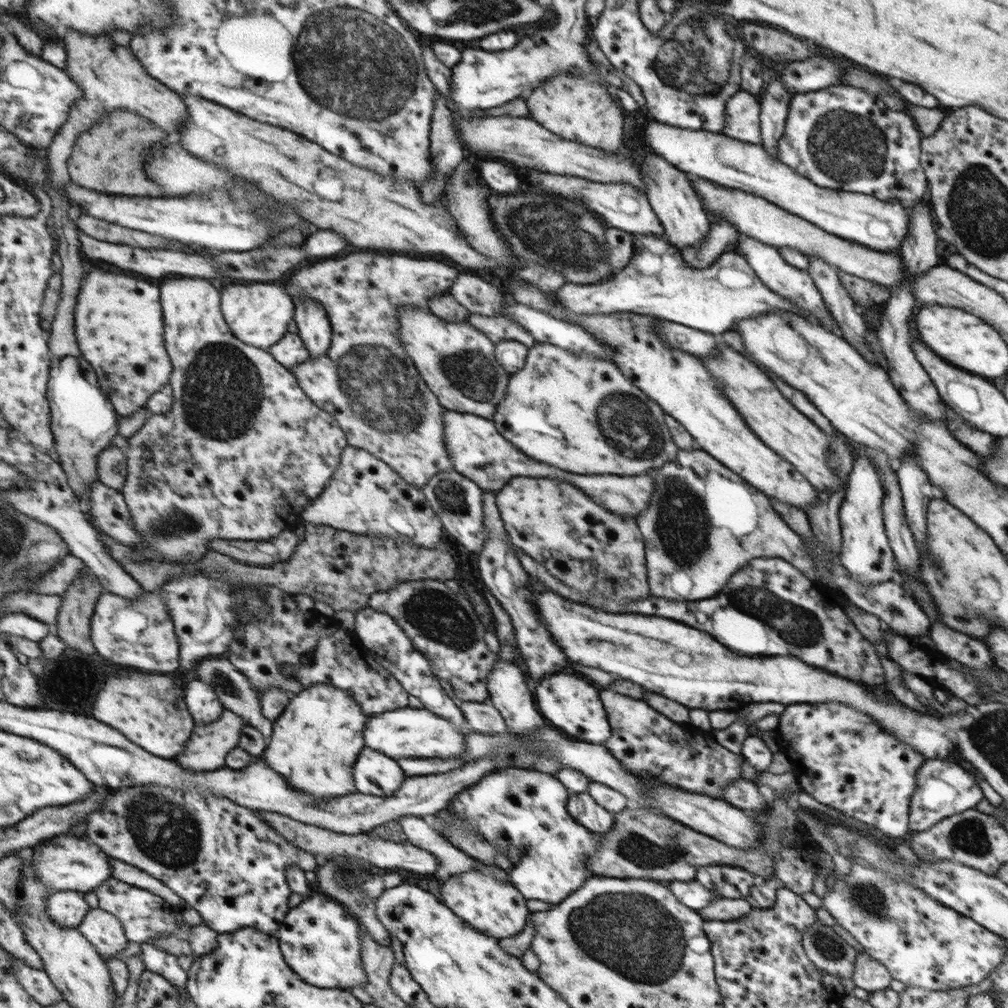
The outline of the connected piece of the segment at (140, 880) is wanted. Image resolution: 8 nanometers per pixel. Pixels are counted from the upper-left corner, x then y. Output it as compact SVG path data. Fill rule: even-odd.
M112 857L109 859L111 859L111 867L113 867L113 877L127 884L143 888L143 890L154 892L165 898L165 900L175 908L177 908L179 902L181 902L182 898L175 890L158 878L151 876L151 874L145 872L145 870L141 870L141 868L137 868L136 866Z

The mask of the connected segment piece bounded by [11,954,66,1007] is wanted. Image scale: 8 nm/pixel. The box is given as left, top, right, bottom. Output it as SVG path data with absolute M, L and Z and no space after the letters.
M11 954L11 961L13 961L14 968L16 968L18 979L26 988L28 994L34 996L42 1006L57 1005L66 1001L63 992L53 983L45 969L30 968L15 954Z

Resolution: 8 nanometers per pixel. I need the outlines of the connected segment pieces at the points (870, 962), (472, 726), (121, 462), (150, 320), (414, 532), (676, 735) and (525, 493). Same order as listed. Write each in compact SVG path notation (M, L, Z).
M865 951L856 953L853 961L853 974L850 977L854 987L866 990L869 994L874 990L885 989L891 980L889 972L871 956L865 954Z
M461 701L459 710L466 719L468 731L475 734L494 735L505 731L503 717L488 702Z
M117 446L106 448L99 455L98 465L99 480L110 488L123 491L129 474L125 451Z
M91 272L81 287L77 304L76 337L81 352L94 368L100 388L109 397L116 411L131 416L146 406L152 394L170 384L173 360L166 347L166 326L161 310L159 286L129 276Z
M353 445L347 446L343 451L339 468L335 471L330 485L313 502L302 515L302 525L315 524L333 527L336 530L345 530L349 533L375 537L402 537L410 538L411 542L422 548L431 549L443 540L441 522L429 508L427 500L420 490L416 490L407 481L399 477L399 473L387 466L382 459L372 455L370 451L363 450Z
M601 688L599 698L605 706L611 730L609 740L603 741L602 745L610 750L615 759L619 759L630 774L645 781L667 783L716 799L723 799L721 787L727 781L739 779L743 760L740 754L733 754L716 744L707 748L703 742L699 742L703 740L701 736L693 736L693 740L689 740L689 734L681 725L659 714L644 700L629 698L607 688Z
M511 478L506 486L495 492L494 504L511 544L517 546L516 548L534 562L541 564L561 584L579 592L585 600L593 596L603 596L615 600L619 606L625 606L629 602L650 596L645 538L631 518L612 514L606 508L595 504L579 488L567 482L559 482L555 478Z

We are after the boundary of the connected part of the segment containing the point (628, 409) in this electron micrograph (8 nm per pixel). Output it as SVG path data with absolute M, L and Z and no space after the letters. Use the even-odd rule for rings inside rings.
M534 343L533 347L528 348L523 367L509 375L505 396L491 421L507 442L537 462L573 474L637 477L671 462L678 454L662 407L639 390L611 361L573 353L551 343Z

